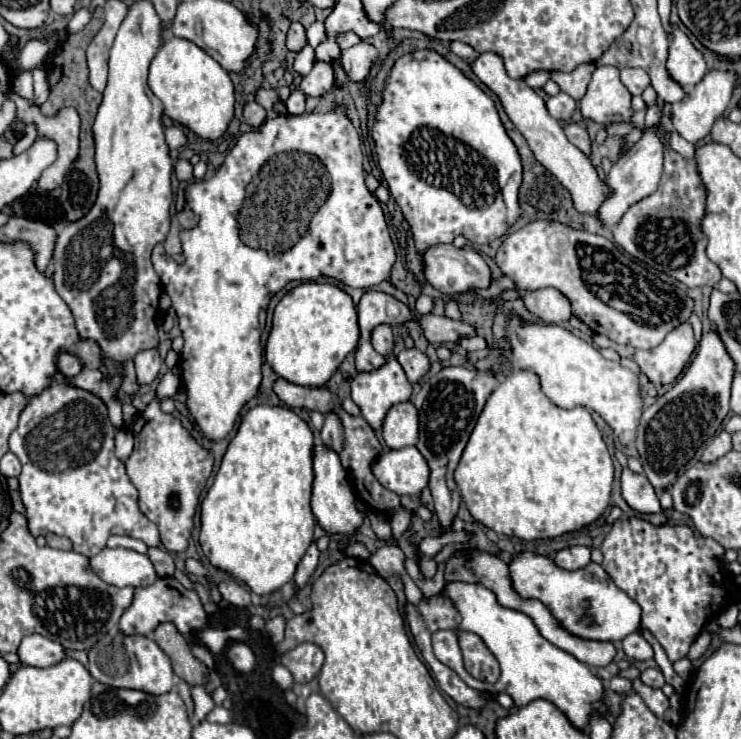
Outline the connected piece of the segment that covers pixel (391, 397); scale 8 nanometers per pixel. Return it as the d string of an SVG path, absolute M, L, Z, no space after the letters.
M388 354L388 356L386 356L386 362L384 362L380 368L376 368L374 372L358 372L358 374L352 378L350 386L352 386L352 400L356 402L356 406L360 408L362 416L366 418L366 422L368 422L374 430L380 430L380 428L382 428L382 420L384 420L386 412L388 412L394 404L406 402L406 400L410 400L410 396L412 396L412 386L410 386L408 378L406 378L406 374L404 374L404 370L402 370L402 366L398 364L398 360L396 360L394 354Z

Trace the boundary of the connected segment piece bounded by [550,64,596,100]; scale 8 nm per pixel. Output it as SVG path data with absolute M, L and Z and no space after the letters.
M580 64L578 68L574 68L572 72L564 74L564 72L552 72L550 78L560 86L562 92L566 92L568 96L572 96L574 100L580 100L586 92L586 86L590 82L590 76L594 72L594 64Z

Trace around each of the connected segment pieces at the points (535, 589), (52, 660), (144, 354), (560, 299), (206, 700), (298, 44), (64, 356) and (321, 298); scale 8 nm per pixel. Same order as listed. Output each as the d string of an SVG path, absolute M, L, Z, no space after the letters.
M520 552L512 556L512 560L508 562L508 570L514 592L520 594L520 598L524 600L540 600L552 612L558 624L572 636L578 636L582 640L618 642L624 640L628 634L642 630L640 606L612 582L602 566L594 562L590 562L582 570L568 572L564 568L558 568L548 556Z
M30 634L22 640L22 644L18 648L18 656L20 656L22 664L46 668L46 666L54 666L54 664L62 662L66 658L66 650L62 648L62 644L58 644L54 640L48 640L38 634Z
M154 348L154 350L142 350L142 352L138 352L136 358L134 358L134 366L136 366L138 384L140 386L152 384L152 380L158 376L160 366L162 366L158 350Z
M542 288L534 292L526 292L524 304L532 314L536 314L546 324L568 322L572 318L570 300L556 288Z
M190 686L190 694L194 700L194 714L198 720L204 720L204 716L214 708L212 698L206 694L204 686Z
M292 22L290 24L286 46L292 52L298 52L298 50L302 50L306 46L306 30L304 30L304 26L300 22Z
M58 352L58 368L66 374L66 376L78 376L84 368L82 360L78 360L78 356L68 354L68 352Z
M304 282L276 304L264 356L284 380L298 386L324 386L342 360L354 352L358 338L360 330L352 298L334 284Z

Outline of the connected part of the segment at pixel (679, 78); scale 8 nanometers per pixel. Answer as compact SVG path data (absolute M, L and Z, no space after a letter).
M674 28L674 40L670 42L670 54L666 62L668 74L682 88L690 88L706 74L706 62L702 54L692 46L688 36Z

